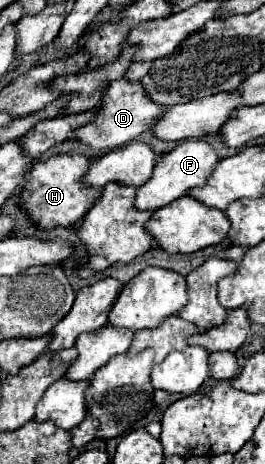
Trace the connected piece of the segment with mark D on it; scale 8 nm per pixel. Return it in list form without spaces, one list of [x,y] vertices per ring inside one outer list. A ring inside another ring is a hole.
[[[121,78],[121,80],[115,80],[113,84],[109,84],[109,88],[105,90],[105,96],[101,98],[101,104],[95,108],[93,120],[89,124],[77,128],[73,138],[85,146],[91,146],[93,150],[115,150],[115,148],[135,140],[141,132],[151,130],[153,124],[161,118],[163,110],[165,110],[163,106],[153,104],[145,96],[143,86],[139,82],[129,82],[129,80]]]

